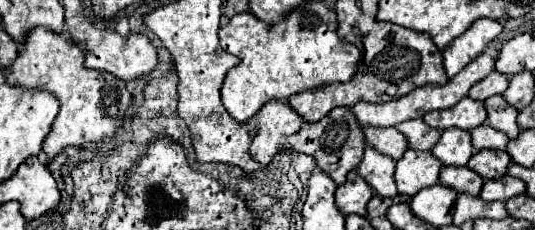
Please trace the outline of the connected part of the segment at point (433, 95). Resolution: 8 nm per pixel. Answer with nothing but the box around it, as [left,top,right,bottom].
[351,53,495,127]

